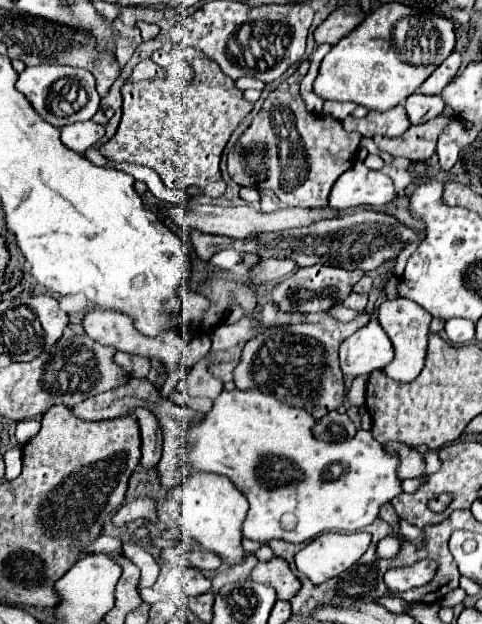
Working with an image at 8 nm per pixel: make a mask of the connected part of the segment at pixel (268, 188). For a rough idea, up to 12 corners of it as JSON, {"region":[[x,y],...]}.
{"region":[[269,93],[227,157],[263,213],[327,207],[361,135]]}

